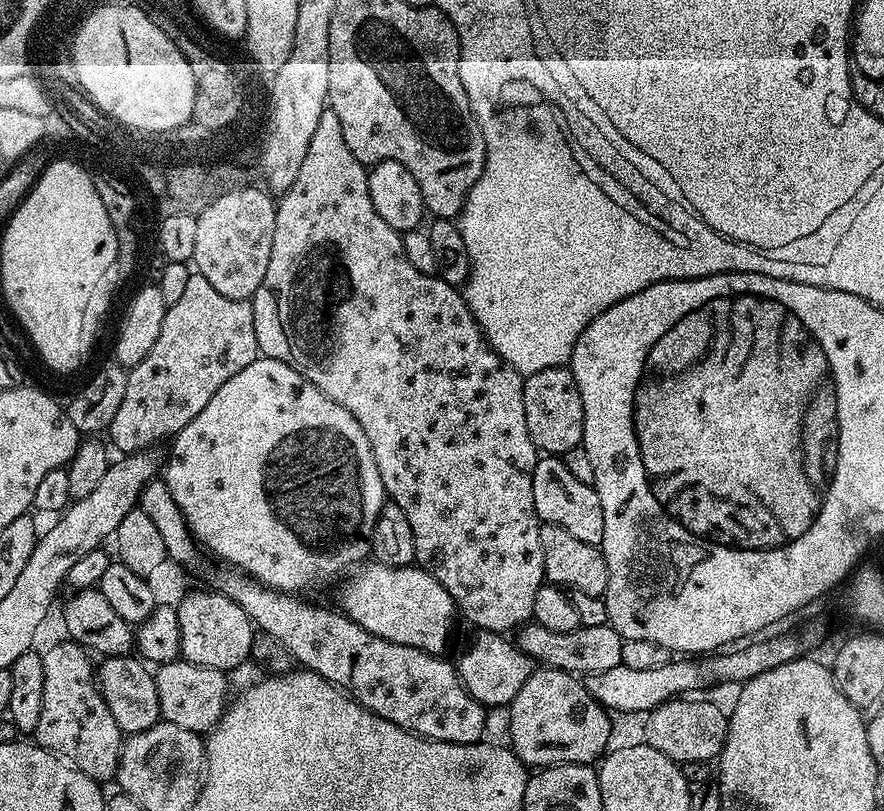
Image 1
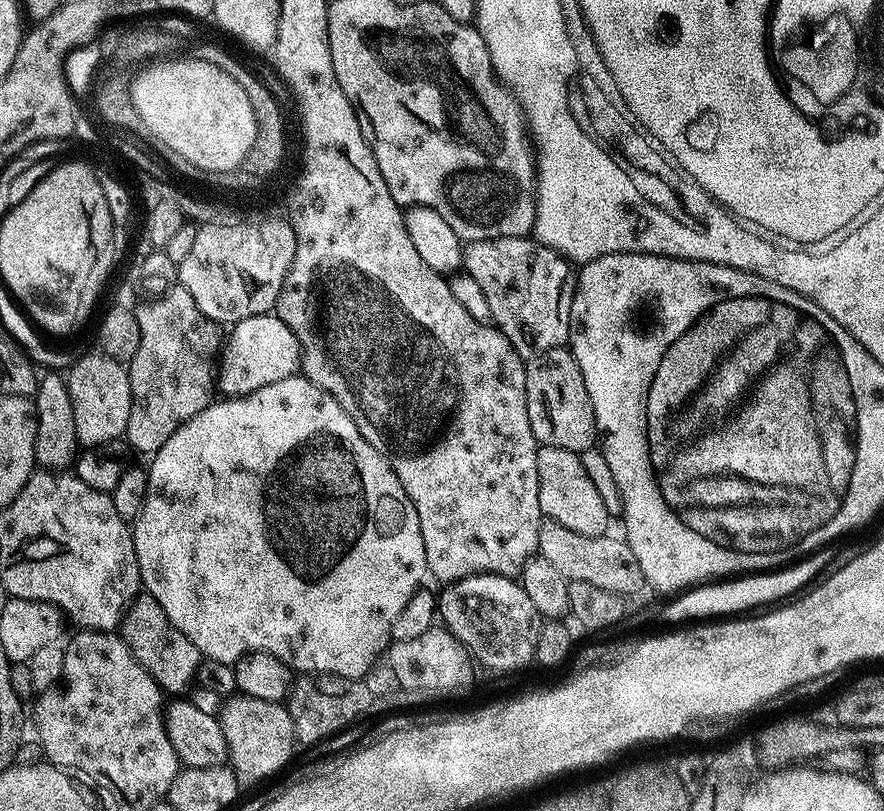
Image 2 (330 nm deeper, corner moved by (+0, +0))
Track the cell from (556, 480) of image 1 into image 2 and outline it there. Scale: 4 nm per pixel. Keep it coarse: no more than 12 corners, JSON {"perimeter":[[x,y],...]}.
{"perimeter":[[539,445],[547,519],[603,536],[610,517],[580,453]]}

